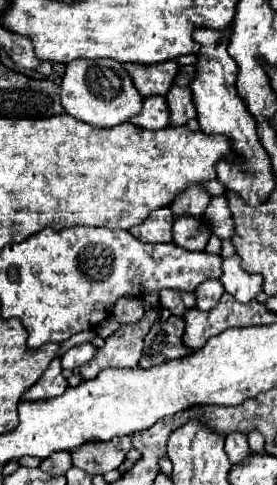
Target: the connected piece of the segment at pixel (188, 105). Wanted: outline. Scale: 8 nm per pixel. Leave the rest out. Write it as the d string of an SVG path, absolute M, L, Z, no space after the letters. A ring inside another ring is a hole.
M173 86L165 98L169 102L169 110L171 110L171 118L173 118L171 126L187 124L187 120L197 116L195 102L193 102L193 92L191 92L189 86L187 88Z

